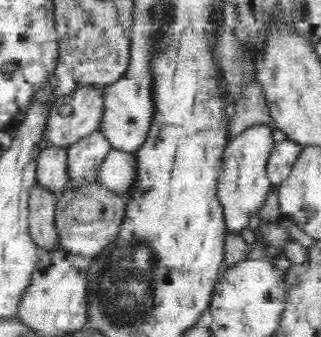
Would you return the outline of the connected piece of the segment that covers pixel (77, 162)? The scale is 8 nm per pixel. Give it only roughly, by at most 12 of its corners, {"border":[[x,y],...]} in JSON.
{"border":[[101,128],[69,145],[70,177],[96,182],[112,149]]}

